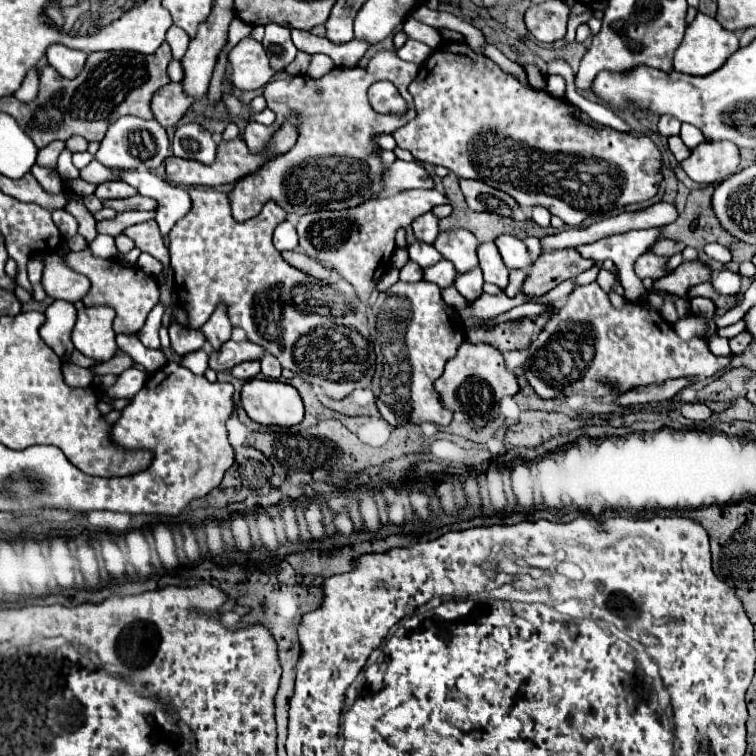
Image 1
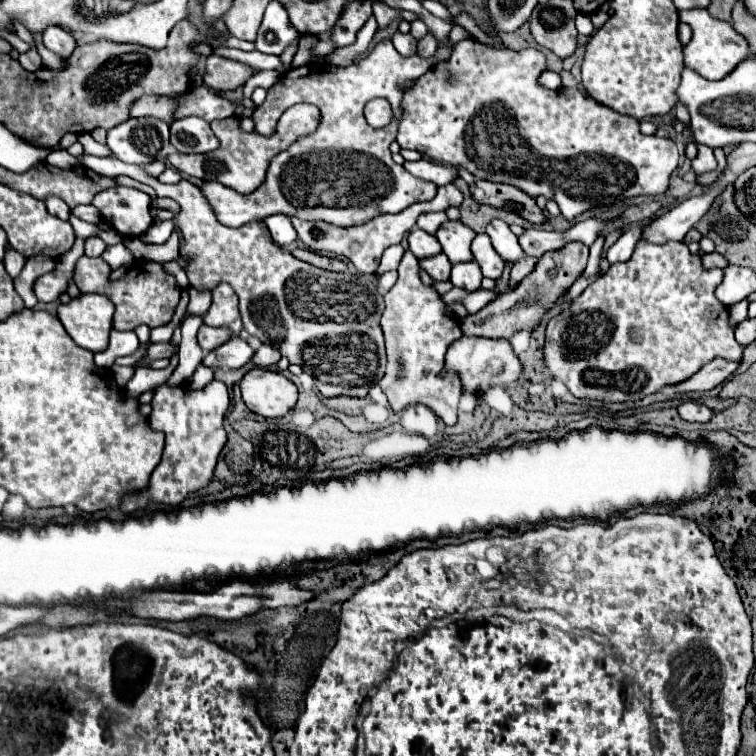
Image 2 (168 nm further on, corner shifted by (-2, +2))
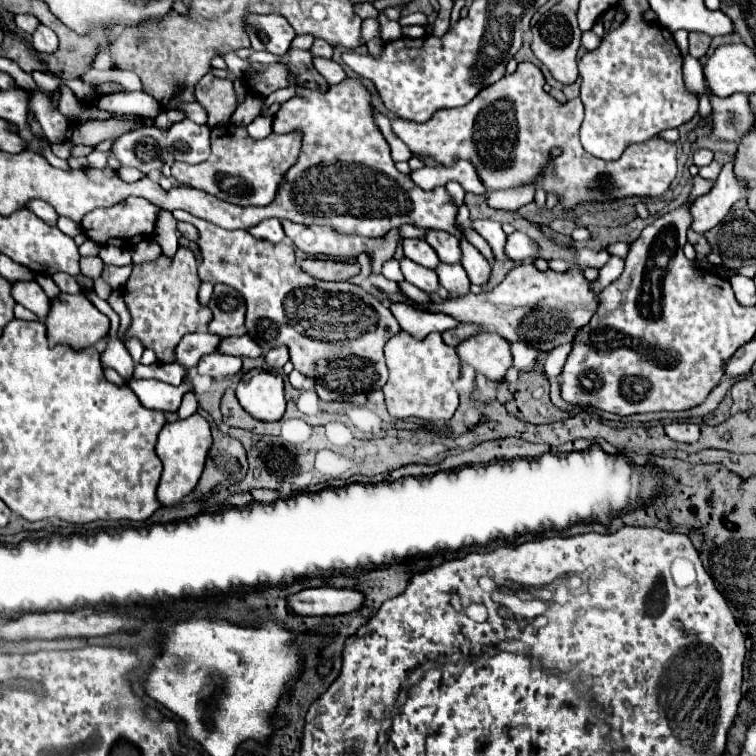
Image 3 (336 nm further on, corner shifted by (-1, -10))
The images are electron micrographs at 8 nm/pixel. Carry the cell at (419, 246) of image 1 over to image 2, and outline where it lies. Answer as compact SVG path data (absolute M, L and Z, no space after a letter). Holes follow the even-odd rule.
M416 228L416 230L410 232L408 242L410 242L412 254L414 254L418 260L424 260L424 258L430 258L430 256L442 252L440 242L438 242L434 236L430 236L430 234L426 234L424 230L420 230L420 228Z

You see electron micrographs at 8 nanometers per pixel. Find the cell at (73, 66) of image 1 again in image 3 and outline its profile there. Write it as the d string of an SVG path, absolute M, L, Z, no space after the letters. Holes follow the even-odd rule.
M39 24L39 26L35 28L35 32L31 34L31 42L33 42L33 46L35 46L39 52L45 52L45 54L55 52L57 46L59 46L57 34L55 34L51 28L47 28L45 24Z

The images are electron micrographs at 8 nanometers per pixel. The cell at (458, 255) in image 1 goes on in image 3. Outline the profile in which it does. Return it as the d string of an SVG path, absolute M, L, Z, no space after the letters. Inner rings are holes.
M427 230L425 240L431 244L431 248L437 252L441 262L455 264L461 258L461 248L459 248L459 238L443 232L443 230Z

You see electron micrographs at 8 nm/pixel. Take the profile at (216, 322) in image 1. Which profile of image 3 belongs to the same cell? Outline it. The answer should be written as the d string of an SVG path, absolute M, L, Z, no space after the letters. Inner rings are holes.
M215 284L209 308L213 312L213 320L209 322L211 334L223 338L245 334L245 300L235 288Z

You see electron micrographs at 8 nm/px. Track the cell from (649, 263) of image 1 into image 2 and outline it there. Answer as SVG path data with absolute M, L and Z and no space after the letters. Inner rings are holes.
M640 242L628 262L612 264L568 310L548 322L544 342L544 366L548 374L562 380L578 398L628 402L654 394L668 384L688 380L714 358L740 362L742 346L734 340L734 328L728 326L728 308L714 296L714 288L720 282L722 270L704 270L700 256L692 256L682 242L666 242L662 246Z

